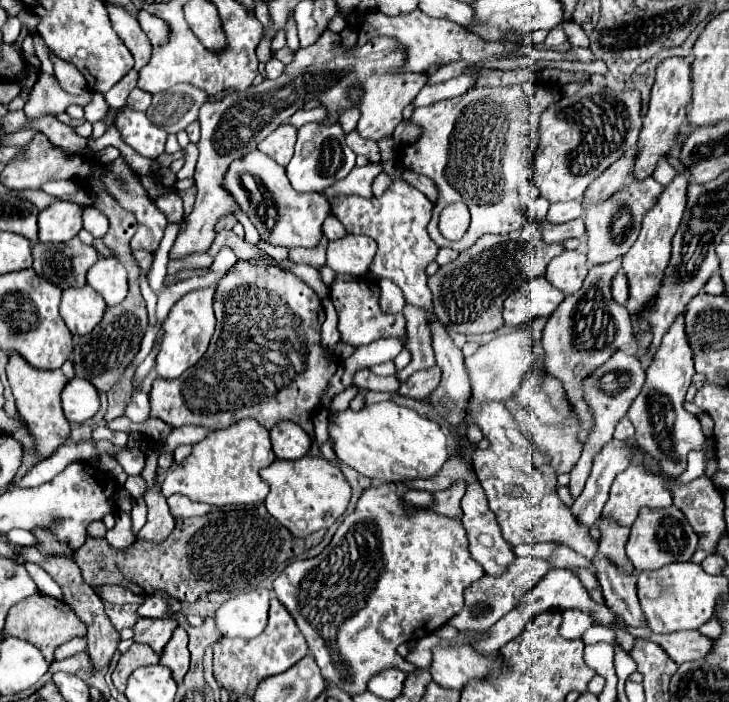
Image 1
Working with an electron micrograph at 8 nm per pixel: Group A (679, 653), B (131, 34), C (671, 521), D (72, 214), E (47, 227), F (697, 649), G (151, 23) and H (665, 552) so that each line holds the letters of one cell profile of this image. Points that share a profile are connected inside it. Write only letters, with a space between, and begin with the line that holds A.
A F
B
C H
D E
G

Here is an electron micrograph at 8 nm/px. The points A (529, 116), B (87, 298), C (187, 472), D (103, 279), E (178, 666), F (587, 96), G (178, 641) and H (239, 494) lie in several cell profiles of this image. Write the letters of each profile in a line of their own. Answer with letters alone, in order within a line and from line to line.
A
B
C H
D
E G
F

